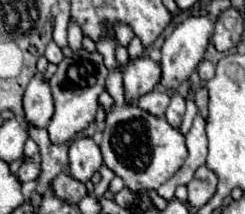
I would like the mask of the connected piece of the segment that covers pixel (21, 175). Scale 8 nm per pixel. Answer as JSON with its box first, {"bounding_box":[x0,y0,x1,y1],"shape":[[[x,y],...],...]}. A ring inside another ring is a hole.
{"bounding_box":[16,158,40,182],"shape":[[[28,158],[28,160],[24,160],[24,164],[20,166],[20,170],[18,170],[16,176],[18,176],[20,182],[28,182],[28,180],[36,180],[38,174],[40,174],[38,162],[34,158]]]}

